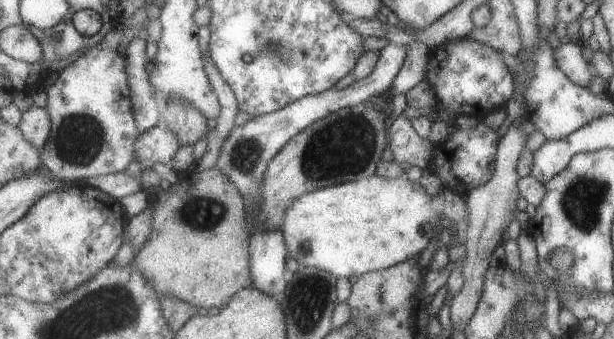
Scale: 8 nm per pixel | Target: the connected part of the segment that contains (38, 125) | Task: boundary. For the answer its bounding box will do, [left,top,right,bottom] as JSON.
[21,107,54,150]

